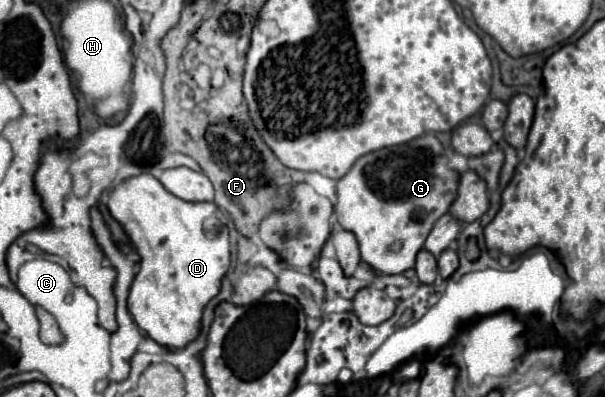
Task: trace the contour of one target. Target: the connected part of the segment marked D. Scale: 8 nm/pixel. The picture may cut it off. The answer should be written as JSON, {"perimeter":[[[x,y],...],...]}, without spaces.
{"perimeter":[[[148,173],[128,177],[118,183],[108,193],[108,211],[124,227],[130,243],[140,255],[140,271],[136,273],[130,287],[128,311],[132,313],[140,331],[152,337],[162,347],[186,347],[200,333],[202,311],[208,301],[218,295],[220,281],[230,269],[230,237],[226,215],[214,203],[192,203],[178,199],[176,195],[166,191],[156,177]]]}

